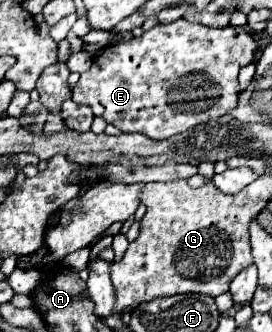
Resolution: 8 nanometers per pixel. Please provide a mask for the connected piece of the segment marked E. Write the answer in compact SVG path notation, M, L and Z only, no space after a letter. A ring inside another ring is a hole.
M178 19L176 23L170 23L170 25L160 25L158 23L150 31L144 31L142 37L132 37L130 41L122 41L122 43L114 43L114 45L104 47L100 51L100 55L94 57L92 67L84 75L80 75L80 81L72 89L72 101L90 105L92 111L94 111L94 115L104 117L106 123L118 127L124 133L142 133L142 135L146 135L150 139L168 139L168 137L172 137L176 133L184 133L184 131L188 131L188 129L192 129L196 125L200 125L200 123L206 123L210 119L216 119L220 115L226 115L228 109L236 107L236 99L238 99L238 91L240 91L238 69L240 69L240 65L246 65L246 63L250 63L254 59L254 51L256 51L256 43L254 43L252 35L244 31L244 27L232 27L232 25L228 25L228 27L222 27L222 29L214 29L214 27L204 27L200 23L188 23L184 19Z

